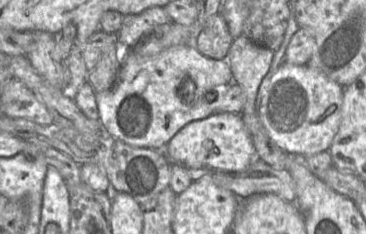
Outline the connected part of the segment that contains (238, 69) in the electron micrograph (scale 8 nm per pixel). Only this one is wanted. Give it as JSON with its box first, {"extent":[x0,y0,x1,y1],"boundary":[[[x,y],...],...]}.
{"extent":[227,35,274,124],"boundary":[[[244,35],[235,38],[227,55],[227,61],[231,67],[234,81],[241,86],[245,94],[245,104],[242,111],[242,119],[246,124],[247,116],[257,113],[256,98],[261,82],[270,70],[274,51],[254,43]]]}

